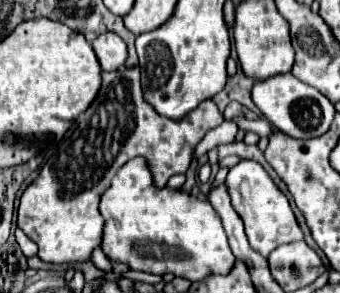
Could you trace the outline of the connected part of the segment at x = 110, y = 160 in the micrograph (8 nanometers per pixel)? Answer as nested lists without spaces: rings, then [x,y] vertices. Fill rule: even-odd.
[[[124,66],[116,72],[102,72],[102,86],[98,96],[88,106],[84,114],[76,120],[76,130],[72,130],[68,138],[68,146],[64,156],[52,156],[40,170],[38,178],[24,190],[18,208],[18,228],[38,244],[38,256],[44,262],[52,264],[76,264],[86,262],[96,246],[100,246],[104,236],[104,218],[98,210],[100,196],[110,186],[116,172],[132,158],[146,158],[146,164],[152,172],[154,186],[164,188],[168,178],[174,174],[184,174],[190,166],[194,146],[202,140],[202,136],[224,122],[222,112],[212,100],[204,100],[188,112],[182,120],[170,120],[154,112],[154,108],[144,100],[142,86],[140,86],[140,68],[138,66]]]

